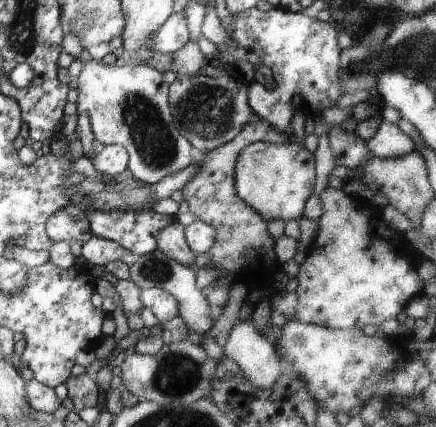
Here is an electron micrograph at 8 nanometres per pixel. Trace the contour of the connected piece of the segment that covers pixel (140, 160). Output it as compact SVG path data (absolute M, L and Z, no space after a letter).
M95 59L85 61L78 76L78 113L89 117L94 138L105 145L123 145L129 152L128 169L133 177L150 185L163 181L175 173L191 166L195 150L192 144L177 130L169 104L167 104L167 85L161 80L162 71L157 72L147 65L130 67L107 66Z

